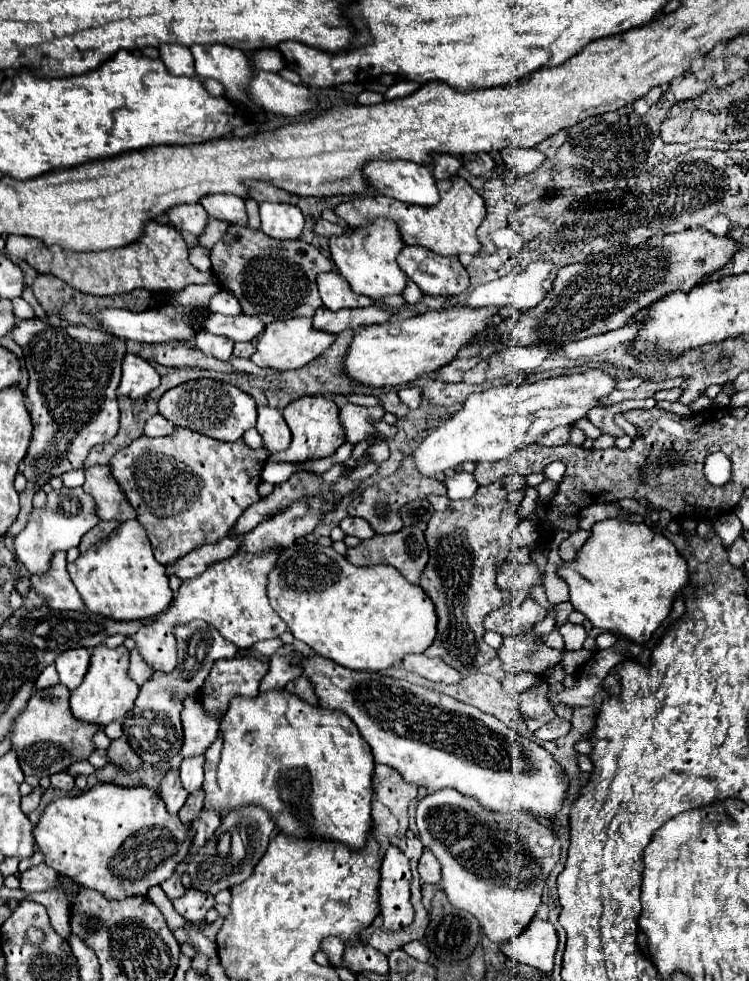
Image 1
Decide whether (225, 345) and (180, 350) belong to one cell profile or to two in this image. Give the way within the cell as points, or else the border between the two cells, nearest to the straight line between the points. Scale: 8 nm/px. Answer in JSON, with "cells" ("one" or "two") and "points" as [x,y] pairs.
{"cells":"two","points":[[192,340],[193,344],[195,345],[195,348],[199,349],[202,353],[204,353],[204,355],[215,357],[217,360],[220,361],[230,361]]}

